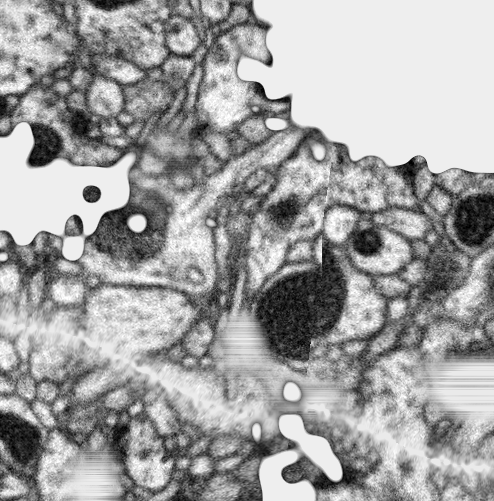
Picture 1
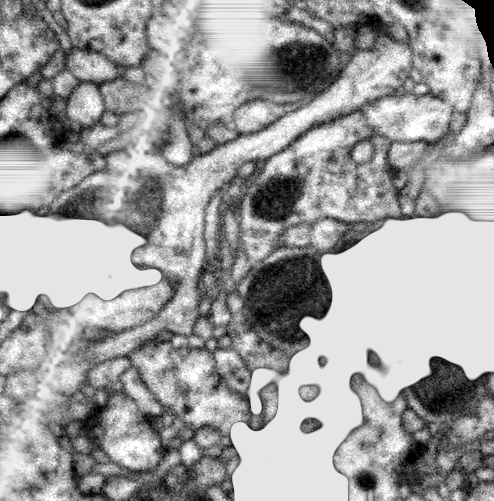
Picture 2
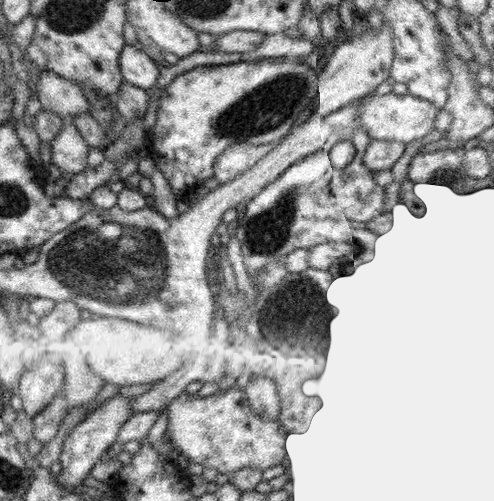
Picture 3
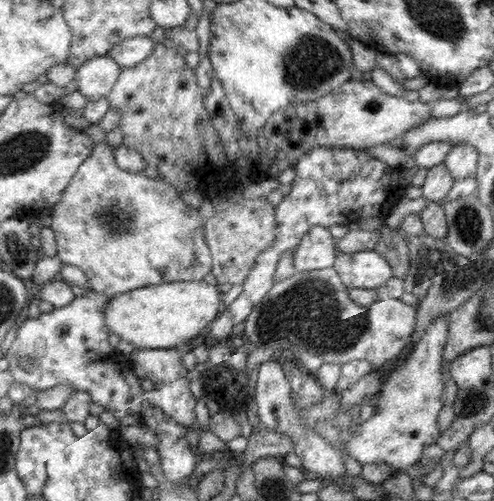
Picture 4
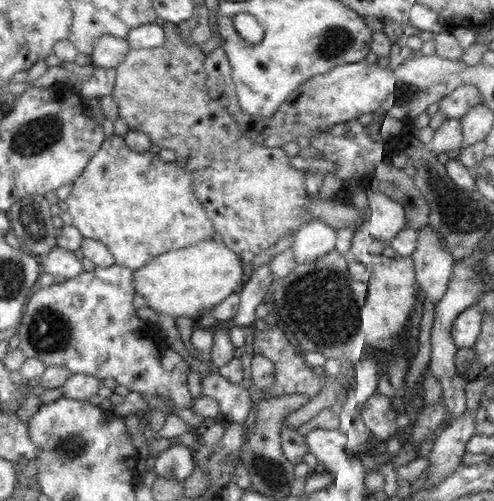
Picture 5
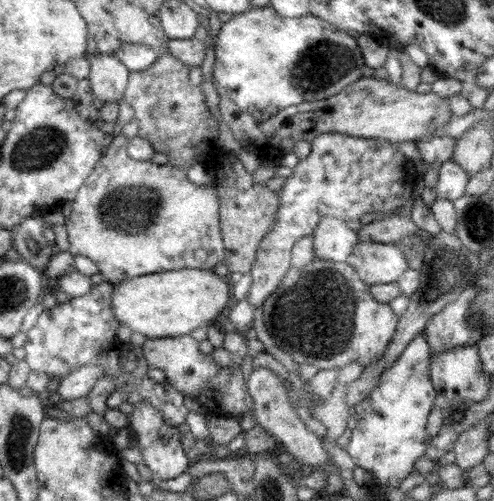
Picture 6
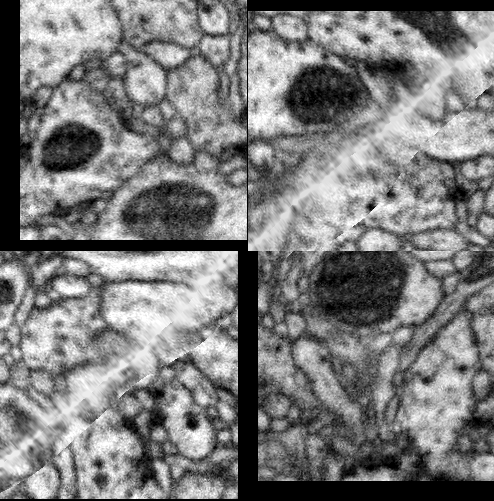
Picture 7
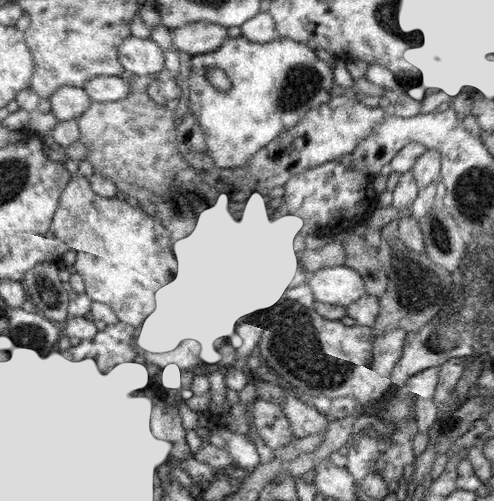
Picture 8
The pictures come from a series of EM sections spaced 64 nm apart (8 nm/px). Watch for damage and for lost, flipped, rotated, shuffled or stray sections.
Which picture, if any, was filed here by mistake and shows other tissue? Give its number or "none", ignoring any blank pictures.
none

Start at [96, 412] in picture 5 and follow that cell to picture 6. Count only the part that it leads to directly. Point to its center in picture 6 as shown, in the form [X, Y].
[81, 491]

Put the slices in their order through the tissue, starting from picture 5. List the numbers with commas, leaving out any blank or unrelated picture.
5, 8, 4, 6, 7, 1, 2, 3

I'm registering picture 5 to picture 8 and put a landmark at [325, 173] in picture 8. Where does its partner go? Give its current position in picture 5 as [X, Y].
[348, 129]

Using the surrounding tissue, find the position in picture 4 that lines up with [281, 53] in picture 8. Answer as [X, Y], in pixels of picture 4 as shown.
[301, 22]

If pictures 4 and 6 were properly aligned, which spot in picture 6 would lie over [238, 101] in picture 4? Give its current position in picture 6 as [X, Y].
[247, 102]

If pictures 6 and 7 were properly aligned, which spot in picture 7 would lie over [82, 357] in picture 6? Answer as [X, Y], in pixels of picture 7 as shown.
[80, 360]

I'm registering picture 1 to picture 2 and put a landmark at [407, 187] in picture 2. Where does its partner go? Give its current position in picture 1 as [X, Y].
[420, 176]

